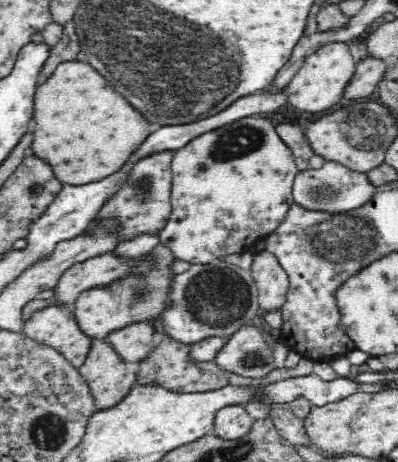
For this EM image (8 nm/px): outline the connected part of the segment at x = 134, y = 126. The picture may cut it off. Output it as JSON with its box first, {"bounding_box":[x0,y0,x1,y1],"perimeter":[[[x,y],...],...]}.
{"bounding_box":[33,60,149,186],"perimeter":[[[77,60],[61,62],[52,77],[36,88],[33,114],[33,155],[49,162],[57,180],[67,186],[85,186],[117,174],[149,136],[149,122],[125,98],[121,98],[89,63]]]}

